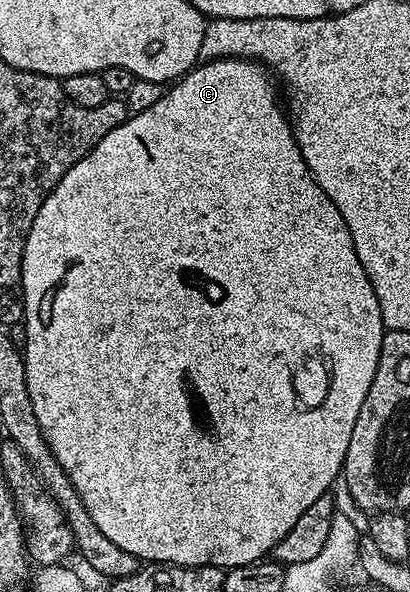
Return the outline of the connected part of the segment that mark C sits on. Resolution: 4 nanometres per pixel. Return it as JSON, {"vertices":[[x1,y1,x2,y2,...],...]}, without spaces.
{"vertices":[[244,57,209,59,190,69,184,77,177,78,172,88,157,103,145,111,126,116,122,125,115,127,115,131,107,131,107,135,99,139,97,146,86,157,79,159,79,163,66,171,63,179,59,179,59,183,39,207,35,223,31,223,31,231,24,242,21,264,21,287,25,298,23,356,27,371,27,391,31,391,31,407,35,407,35,419,39,419,39,427,51,451,55,453,55,459,61,464,63,471,67,471,71,483,75,483,75,491,79,491,83,507,91,511,95,527,99,527,99,531,103,531,103,535,107,535,111,543,123,547,123,551,131,551,131,555,135,555,141,563,213,565,216,569,228,571,268,558,279,539,283,539,283,535,291,531,295,519,299,519,299,515,303,515,303,511,307,511,307,507,311,507,315,499,326,496,333,480,342,476,347,447,351,443,351,431,355,431,355,419,359,419,359,407,363,407,363,399,367,399,367,391,371,391,371,379,375,379,375,367,379,367,379,351,383,347,387,330,379,311,379,299,375,299,375,287,371,287,371,279,367,279,367,271,363,271,363,263,359,263,359,255,355,255,355,243,351,239,351,231,347,231,343,215,339,215,339,207,335,207,335,203,327,199,319,183,315,183,297,146,290,118,282,102,281,105,277,102,273,85,275,86,274,78,264,65,259,65,256,61,246,61]]}

